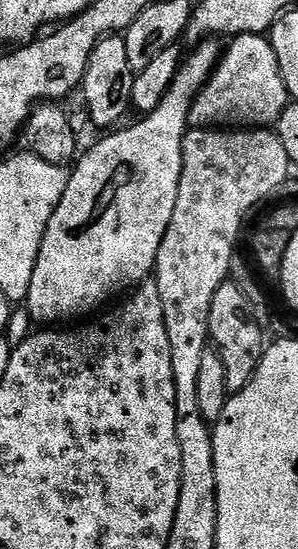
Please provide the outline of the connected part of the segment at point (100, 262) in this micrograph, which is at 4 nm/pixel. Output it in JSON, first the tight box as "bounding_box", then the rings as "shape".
{"bounding_box":[26,41,222,324],"shape":[[[219,41],[195,43],[189,49],[192,51],[189,54],[187,51],[181,61],[174,84],[170,84],[166,96],[162,96],[162,104],[158,104],[154,112],[136,120],[140,122],[120,128],[125,130],[117,129],[112,132],[117,134],[102,139],[85,154],[83,151],[71,167],[66,190],[50,217],[34,264],[33,279],[30,280],[26,309],[33,323],[64,324],[67,318],[80,318],[98,309],[104,298],[111,294],[119,290],[128,292],[139,286],[155,271],[158,248],[162,248],[162,236],[166,228],[170,228],[170,216],[174,216],[174,204],[178,204],[178,184],[182,180],[182,144],[190,129],[190,110],[198,92],[210,80],[222,57],[222,46],[216,42]]]}

